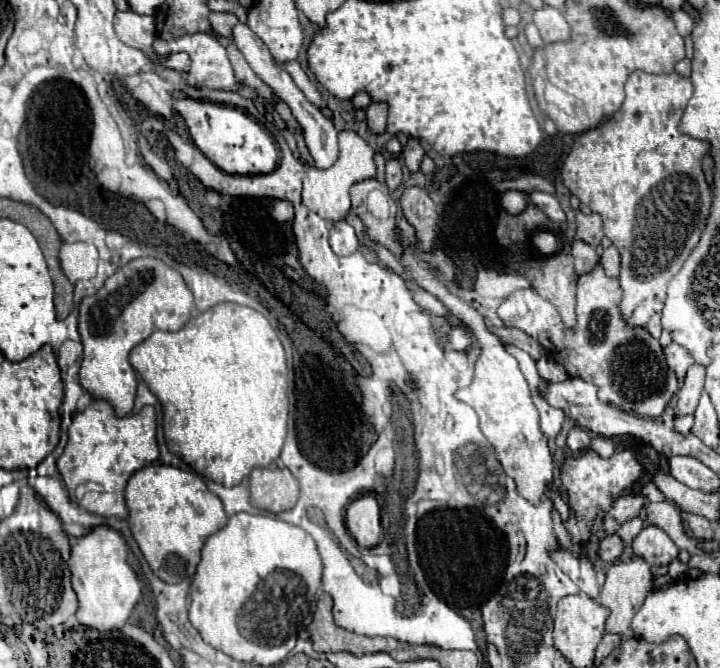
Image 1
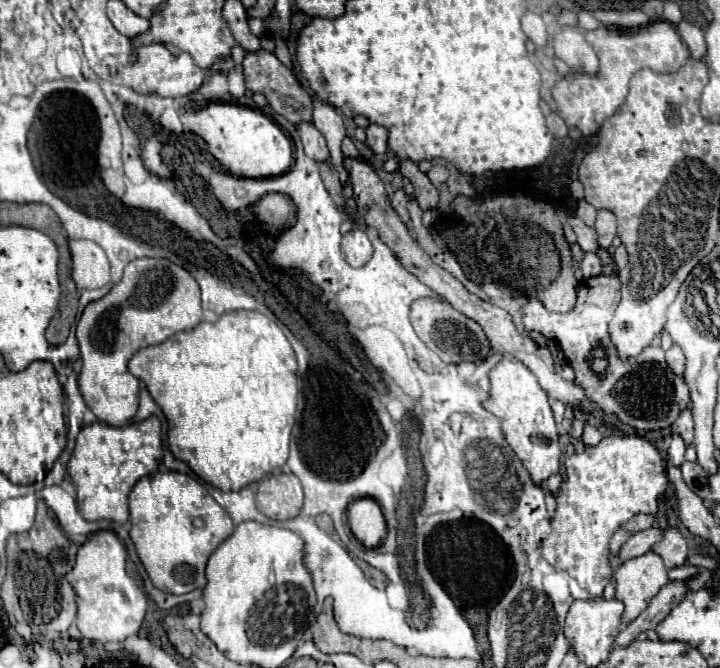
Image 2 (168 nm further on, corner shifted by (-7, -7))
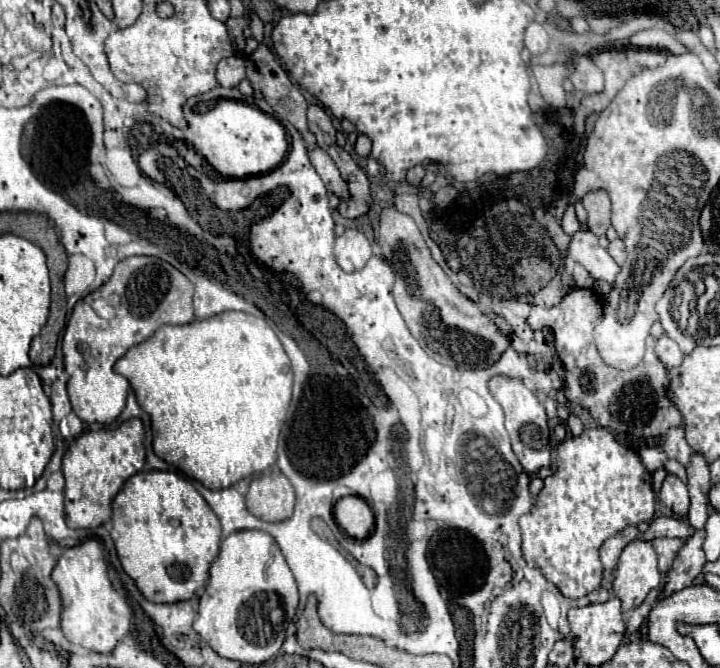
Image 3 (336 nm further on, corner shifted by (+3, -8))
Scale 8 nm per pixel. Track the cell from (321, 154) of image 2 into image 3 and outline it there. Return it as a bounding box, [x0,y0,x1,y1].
[308,147,350,201]

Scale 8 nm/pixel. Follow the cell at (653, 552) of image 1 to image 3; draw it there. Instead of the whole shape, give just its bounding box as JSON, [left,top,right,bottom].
[652,537,684,573]

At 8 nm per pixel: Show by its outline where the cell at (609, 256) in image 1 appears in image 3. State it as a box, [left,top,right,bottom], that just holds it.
[608,239,626,265]

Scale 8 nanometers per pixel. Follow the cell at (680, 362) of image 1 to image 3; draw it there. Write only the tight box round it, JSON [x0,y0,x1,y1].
[656,335,684,369]

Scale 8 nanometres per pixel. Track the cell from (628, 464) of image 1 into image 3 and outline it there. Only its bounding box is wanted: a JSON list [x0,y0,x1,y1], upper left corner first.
[520,427,654,599]

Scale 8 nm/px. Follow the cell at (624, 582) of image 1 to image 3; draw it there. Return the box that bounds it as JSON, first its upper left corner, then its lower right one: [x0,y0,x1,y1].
[614,539,660,611]

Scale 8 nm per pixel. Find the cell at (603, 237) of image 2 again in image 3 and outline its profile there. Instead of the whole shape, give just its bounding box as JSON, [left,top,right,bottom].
[582,189,610,235]

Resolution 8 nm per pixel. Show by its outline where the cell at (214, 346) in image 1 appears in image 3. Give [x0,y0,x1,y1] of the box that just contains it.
[114,311,292,489]

